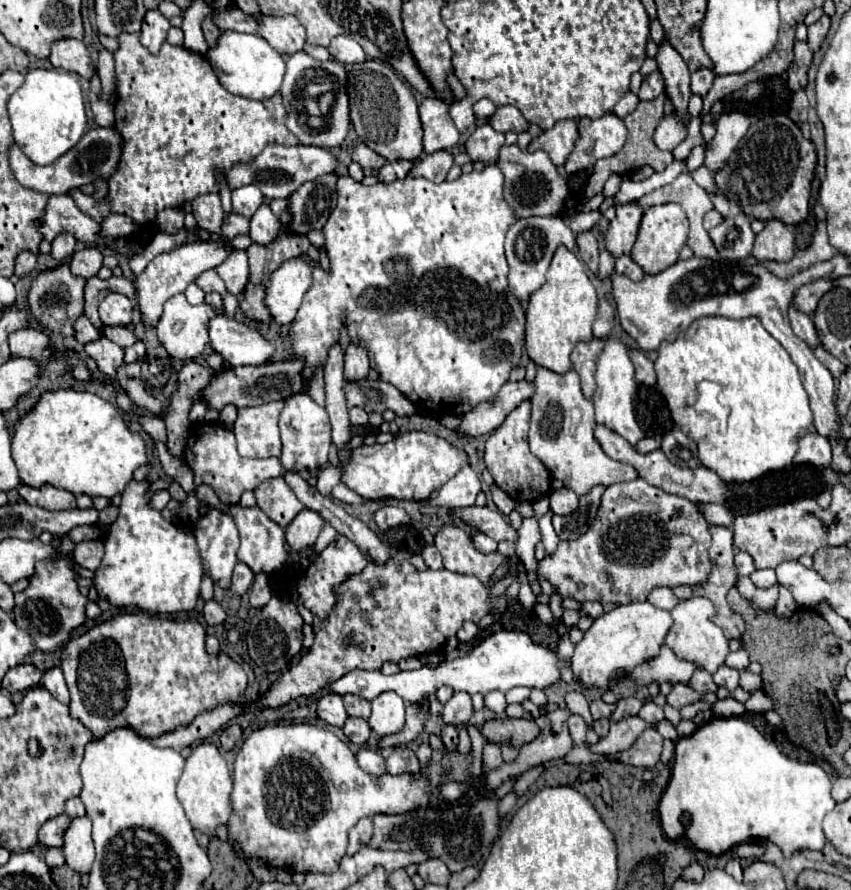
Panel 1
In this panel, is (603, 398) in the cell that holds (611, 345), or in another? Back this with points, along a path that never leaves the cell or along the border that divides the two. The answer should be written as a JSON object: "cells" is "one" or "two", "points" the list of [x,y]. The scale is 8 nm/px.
{"cells":"one","points":[[606,372]]}

